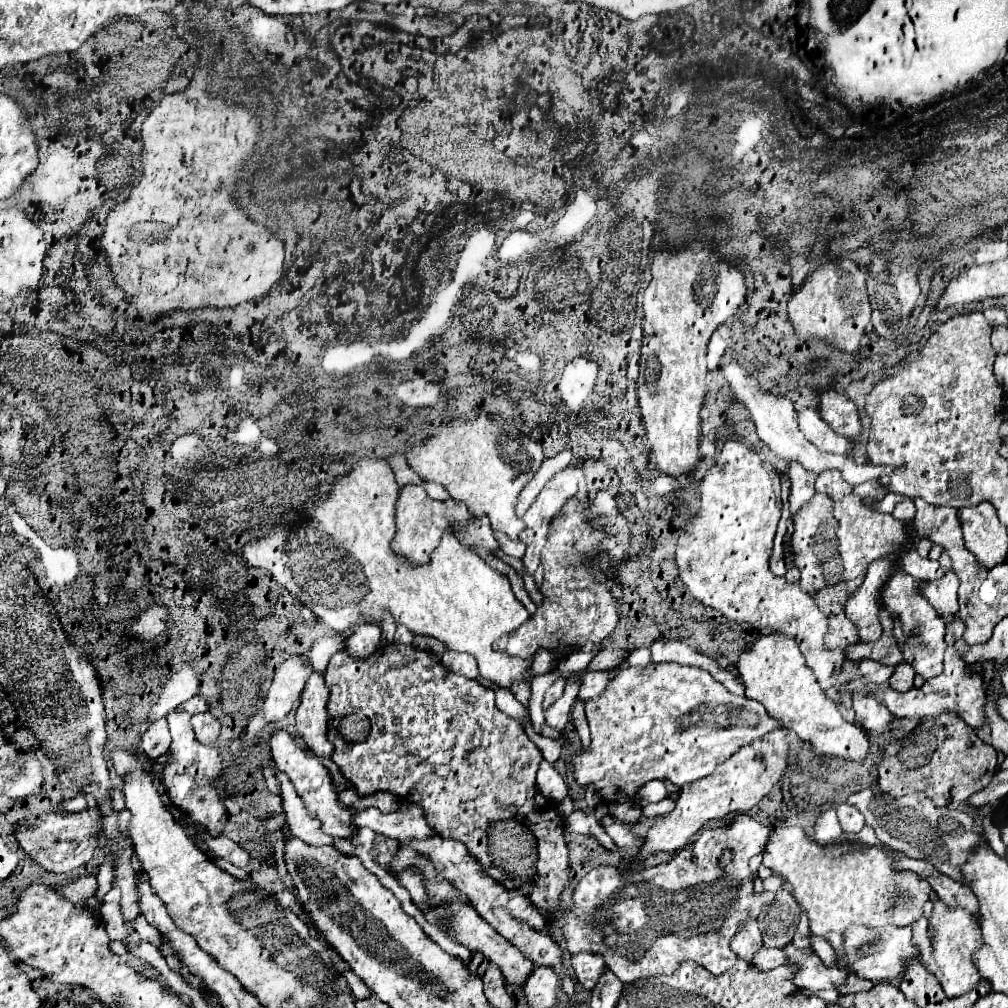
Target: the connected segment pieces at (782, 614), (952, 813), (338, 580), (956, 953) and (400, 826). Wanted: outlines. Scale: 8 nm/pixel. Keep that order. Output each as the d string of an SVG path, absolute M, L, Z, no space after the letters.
M736 440L724 442L716 464L704 474L700 482L698 496L700 512L688 518L686 526L680 530L676 546L676 564L682 582L700 602L720 610L726 618L734 622L746 622L756 630L772 630L794 636L806 658L806 664L812 668L816 680L820 682L820 688L828 692L836 684L836 676L842 672L846 656L842 650L828 650L824 646L824 636L828 634L828 616L820 612L812 596L804 592L798 584L788 584L786 578L774 576L770 572L768 550L772 548L772 540L776 536L780 508L772 490L770 472L762 464L760 454L754 448L748 448L746 444L740 444Z
M868 788L848 796L846 802L862 812L866 826L874 828L878 842L900 850L902 854L910 854L912 858L926 860L942 874L960 882L956 874L964 864L964 854L968 854L968 848L976 844L976 838L972 838L972 814L964 810L938 808L922 790L910 790L900 798L892 798L878 788Z
M358 458L358 460L350 466L350 470L348 470L336 484L332 484L328 498L318 498L318 500L320 500L320 502L316 502L314 510L310 510L308 514L304 514L302 520L300 520L300 524L294 528L294 536L298 536L298 538L286 538L286 540L294 540L294 544L296 544L296 546L294 546L294 558L290 558L290 562L292 562L292 566L294 566L294 594L290 592L290 602L292 602L292 604L298 604L298 610L304 610L304 618L320 618L320 622L324 622L322 616L326 616L326 612L330 612L330 608L326 608L326 600L320 600L320 598L340 598L340 600L336 600L336 602L340 602L340 604L334 604L334 606L346 606L346 610L352 610L352 606L350 606L350 602L346 602L346 598L358 598L358 610L366 610L366 620L368 620L368 622L374 620L376 624L380 624L380 622L382 622L384 610L390 610L392 616L396 618L396 624L408 626L412 634L428 634L428 636L434 636L434 638L442 640L442 642L448 646L448 650L468 652L468 654L476 656L478 668L480 668L482 676L488 678L488 680L492 680L492 682L496 682L496 684L500 684L502 688L510 688L514 680L526 680L526 678L530 680L530 678L532 678L532 676L530 676L532 660L514 658L514 656L508 656L506 652L502 652L502 650L496 648L496 642L498 642L506 632L516 630L520 624L524 624L524 622L530 618L530 614L528 614L528 610L522 606L522 602L514 598L514 592L512 592L512 588L510 588L510 582L508 582L508 578L506 578L502 572L492 570L478 554L474 554L474 552L468 550L466 546L462 546L457 535L447 530L444 530L444 534L442 534L440 546L430 554L430 560L428 560L424 566L412 564L412 562L408 562L406 558L400 558L400 556L392 550L392 538L394 538L394 534L396 534L394 516L396 516L398 484L396 484L394 474L392 474L392 470L390 470L390 466L388 466L386 460L382 460L382 458Z
M942 900L934 902L928 932L932 934L932 964L930 970L940 980L944 992L948 996L964 996L980 982L980 974L976 974L976 966L972 966L972 950L980 946L980 926L976 926L976 918L964 908L952 908Z
M404 804L400 810L384 814L378 808L354 810L354 824L358 828L366 826L386 838L408 842L408 840L426 840L432 838L432 828L424 818L424 812L416 804Z

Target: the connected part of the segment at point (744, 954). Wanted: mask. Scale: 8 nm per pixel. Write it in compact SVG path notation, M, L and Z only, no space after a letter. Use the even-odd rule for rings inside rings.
M746 918L740 926L734 938L730 940L730 948L736 952L738 958L750 960L758 948L762 948L762 934L758 930L756 918Z

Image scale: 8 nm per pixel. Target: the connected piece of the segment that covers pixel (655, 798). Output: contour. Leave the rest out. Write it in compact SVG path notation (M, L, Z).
M653 780L646 783L638 792L635 803L643 807L646 802L658 802L669 796L662 781Z

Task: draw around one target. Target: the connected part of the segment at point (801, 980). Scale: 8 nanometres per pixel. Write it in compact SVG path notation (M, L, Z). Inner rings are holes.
M792 944L786 946L786 966L794 968L794 984L806 990L826 990L834 988L834 984L844 982L846 972L832 966L824 966L822 960L812 952L810 946L794 948Z

